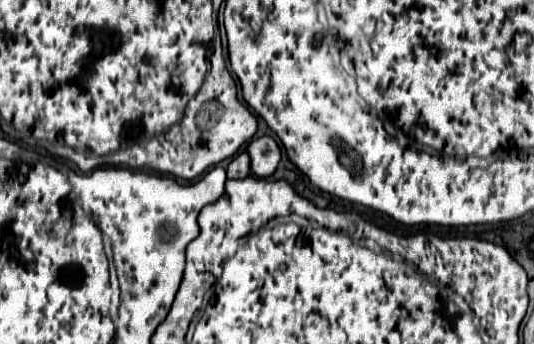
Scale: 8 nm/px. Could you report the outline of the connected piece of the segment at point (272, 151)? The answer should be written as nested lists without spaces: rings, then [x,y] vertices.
[[[257,138],[247,146],[249,158],[251,158],[251,174],[255,174],[257,178],[267,178],[275,172],[279,160],[281,160],[281,150],[279,144],[269,138]]]

